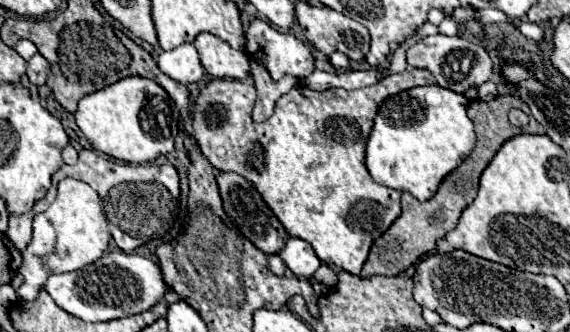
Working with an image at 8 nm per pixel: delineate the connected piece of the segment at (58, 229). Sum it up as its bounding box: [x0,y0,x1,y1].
[16,178,110,300]

